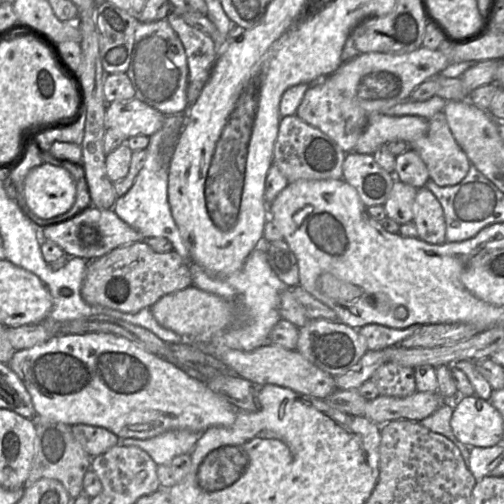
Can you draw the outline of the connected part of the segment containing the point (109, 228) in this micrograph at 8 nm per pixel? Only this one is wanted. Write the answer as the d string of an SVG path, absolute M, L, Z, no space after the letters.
M91 205L70 219L45 226L41 233L41 240L44 239L56 243L67 256L88 260L103 256L118 247L142 241L143 236L121 220L113 209L102 210Z

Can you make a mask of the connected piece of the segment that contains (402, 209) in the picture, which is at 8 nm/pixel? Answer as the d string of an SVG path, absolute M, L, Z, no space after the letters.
M399 181L395 182L384 210L388 218L392 219L400 226L414 221L414 202L417 190Z

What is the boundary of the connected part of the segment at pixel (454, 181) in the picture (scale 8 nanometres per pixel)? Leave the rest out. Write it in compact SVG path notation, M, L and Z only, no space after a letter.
M443 111L428 119L428 131L409 144L425 163L429 181L440 187L455 186L468 174L471 163L455 141Z

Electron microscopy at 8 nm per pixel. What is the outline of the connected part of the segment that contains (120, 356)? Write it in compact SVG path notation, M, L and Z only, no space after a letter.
M110 333L55 335L44 343L37 344L31 348L25 348L23 350L16 351L7 365L13 372L17 374L29 392L37 418L48 419L70 426L86 424L90 426L102 427L111 431L120 439L149 439L169 430L187 430L201 434L211 427L232 426L236 420L238 411L229 401L212 391L203 381L189 376L170 361L144 350L129 339Z

